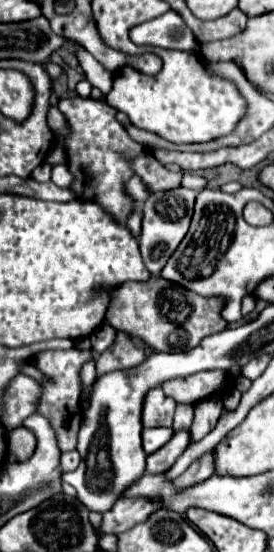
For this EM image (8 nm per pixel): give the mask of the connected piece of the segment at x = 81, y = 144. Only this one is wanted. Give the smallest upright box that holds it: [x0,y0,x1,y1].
[59,97,143,223]

